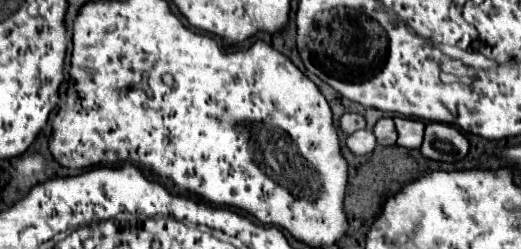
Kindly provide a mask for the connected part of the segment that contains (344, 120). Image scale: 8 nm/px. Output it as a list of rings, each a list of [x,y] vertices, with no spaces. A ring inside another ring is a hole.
[[[344,114],[342,118],[340,118],[340,126],[342,126],[342,130],[346,132],[346,134],[352,134],[352,132],[356,132],[356,130],[362,130],[362,128],[366,128],[366,118],[362,116],[362,114]]]

